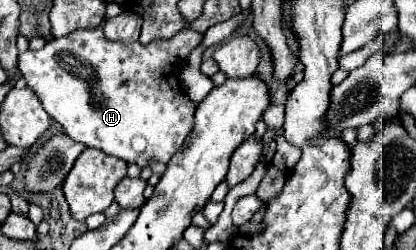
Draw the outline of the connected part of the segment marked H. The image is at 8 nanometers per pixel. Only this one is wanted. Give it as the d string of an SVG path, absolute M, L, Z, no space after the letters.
M102 28L94 30L74 30L68 36L52 38L42 50L26 50L18 56L18 68L26 78L28 88L40 98L42 108L62 124L64 132L80 144L98 148L104 154L122 158L128 164L138 164L140 168L152 162L166 164L182 146L186 136L194 128L196 104L178 86L180 66L188 60L190 52L202 42L202 34L196 30L180 30L170 40L156 40L148 46L140 42L124 44L108 40Z

